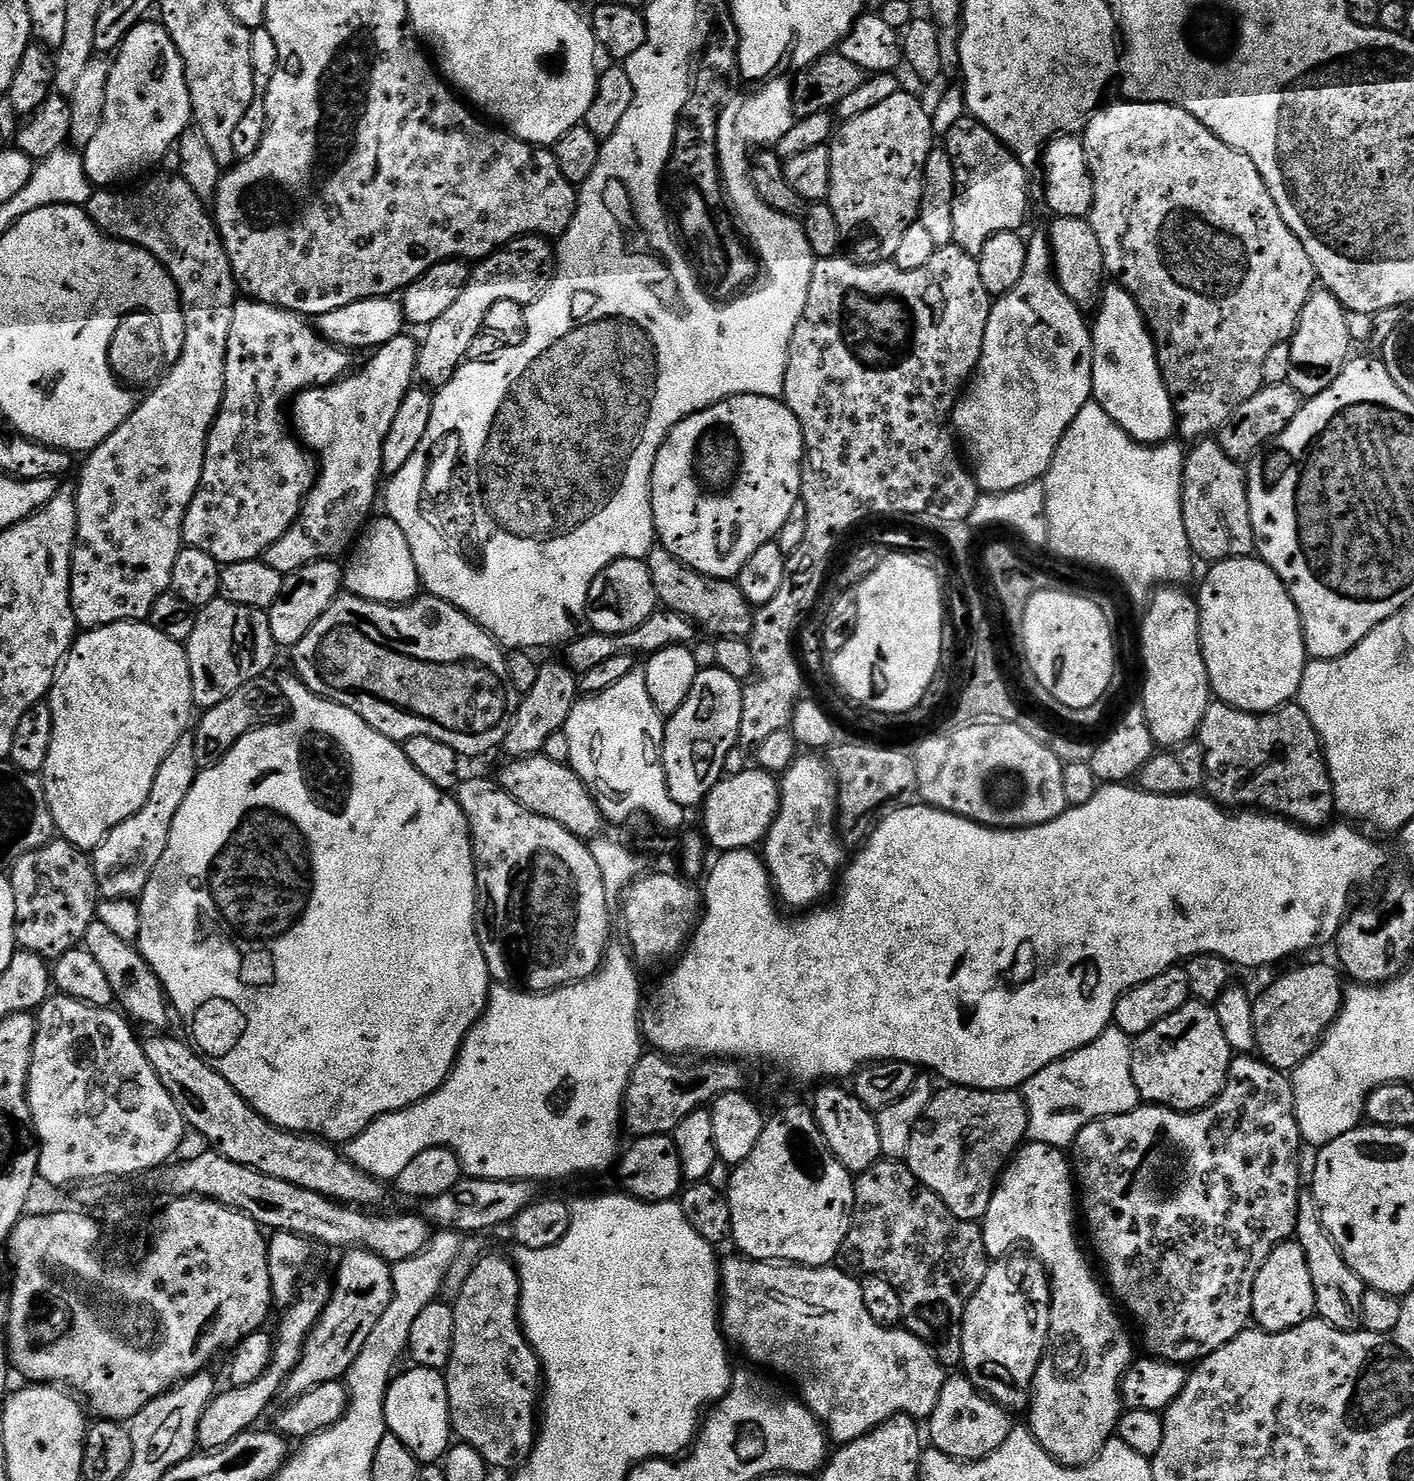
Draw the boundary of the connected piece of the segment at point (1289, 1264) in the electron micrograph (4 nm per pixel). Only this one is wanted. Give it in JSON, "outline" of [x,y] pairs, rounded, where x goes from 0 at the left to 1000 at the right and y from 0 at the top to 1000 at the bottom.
{"outline":[[[916,837],[908,838],[895,849],[893,858],[890,858],[890,863],[885,872],[885,891],[895,899],[909,899],[915,895],[921,895],[921,893],[931,889],[931,877],[929,876],[929,866],[926,866],[926,857],[924,856],[924,847],[921,847],[921,841]]]}

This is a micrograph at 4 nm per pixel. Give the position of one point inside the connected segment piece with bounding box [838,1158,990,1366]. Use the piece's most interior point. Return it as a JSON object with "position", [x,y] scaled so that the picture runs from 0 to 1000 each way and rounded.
{"position":[636,830]}

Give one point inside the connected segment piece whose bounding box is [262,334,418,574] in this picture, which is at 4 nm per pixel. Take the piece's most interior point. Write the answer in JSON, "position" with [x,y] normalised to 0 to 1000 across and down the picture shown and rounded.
{"position":[243,287]}

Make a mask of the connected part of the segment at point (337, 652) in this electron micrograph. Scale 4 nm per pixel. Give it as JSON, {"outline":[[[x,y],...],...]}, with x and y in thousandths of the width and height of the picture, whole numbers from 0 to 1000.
{"outline":[[[241,401],[231,412],[231,415],[228,415],[228,417],[225,417],[225,420],[219,423],[216,431],[214,431],[214,433],[211,433],[209,438],[206,438],[205,443],[209,448],[209,456],[220,467],[250,479],[250,482],[253,482],[264,493],[267,493],[267,496],[281,501],[293,497],[310,498],[310,501],[315,501],[315,504],[318,504],[327,512],[331,512],[331,510],[339,510],[347,505],[353,506],[364,485],[364,468],[362,462],[359,459],[358,443],[356,440],[354,441],[350,439],[354,440],[349,437],[348,429],[346,427],[343,427],[340,421],[336,421],[326,411],[322,411],[318,406],[311,405],[308,402],[297,401],[293,405],[289,405],[288,408],[268,408],[252,402]]]}

